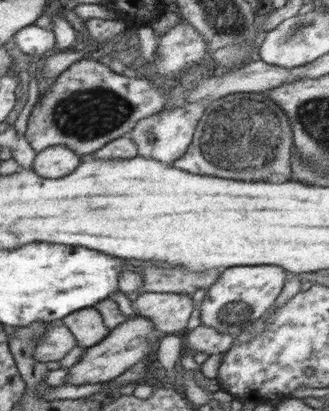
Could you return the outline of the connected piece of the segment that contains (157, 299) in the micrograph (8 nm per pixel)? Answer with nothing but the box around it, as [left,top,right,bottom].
[133,292,194,335]

